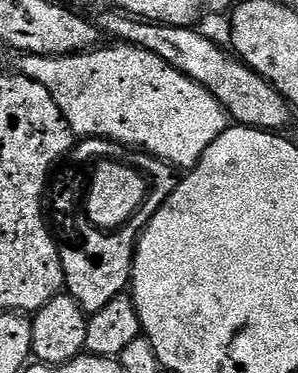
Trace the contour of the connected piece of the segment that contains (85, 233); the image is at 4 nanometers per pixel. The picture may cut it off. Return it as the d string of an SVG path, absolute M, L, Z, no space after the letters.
M164 161L164 167L162 167L162 162L158 165L150 165L150 163L146 163L146 165L156 175L154 177L154 195L152 195L150 203L146 205L144 213L138 215L134 219L134 223L130 225L130 229L126 229L126 231L122 231L118 227L118 223L116 225L102 225L102 227L96 225L96 221L92 219L92 213L88 213L84 207L78 207L77 205L72 207L54 207L51 208L51 213L49 210L48 221L52 226L54 241L58 245L60 263L64 271L65 292L72 299L76 299L76 303L88 315L100 311L100 307L107 306L108 303L112 303L112 299L123 296L127 292L134 272L134 250L138 247L138 239L148 227L148 223L156 215L156 211L160 211L160 207L170 198L172 191L177 187L180 180L175 166L171 165L168 161Z

